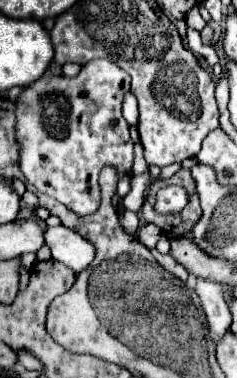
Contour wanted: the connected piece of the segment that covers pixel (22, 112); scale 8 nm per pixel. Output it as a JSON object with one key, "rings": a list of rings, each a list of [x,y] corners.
{"rings":[[[106,58],[90,60],[82,66],[80,74],[74,78],[66,76],[42,76],[34,84],[22,90],[16,102],[16,138],[20,142],[20,170],[38,192],[44,192],[64,206],[68,206],[78,216],[96,212],[101,196],[98,176],[104,166],[112,166],[118,178],[132,174],[134,150],[128,134],[128,122],[122,118],[122,100],[130,90],[130,76],[114,62]]]}

